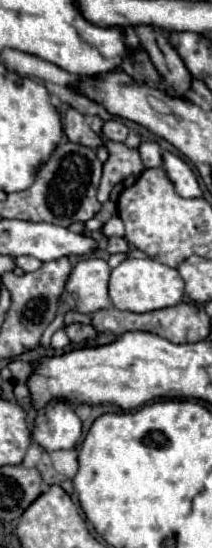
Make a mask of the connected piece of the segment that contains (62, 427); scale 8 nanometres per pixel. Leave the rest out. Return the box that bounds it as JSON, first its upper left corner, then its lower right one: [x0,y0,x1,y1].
[31,402,81,450]

